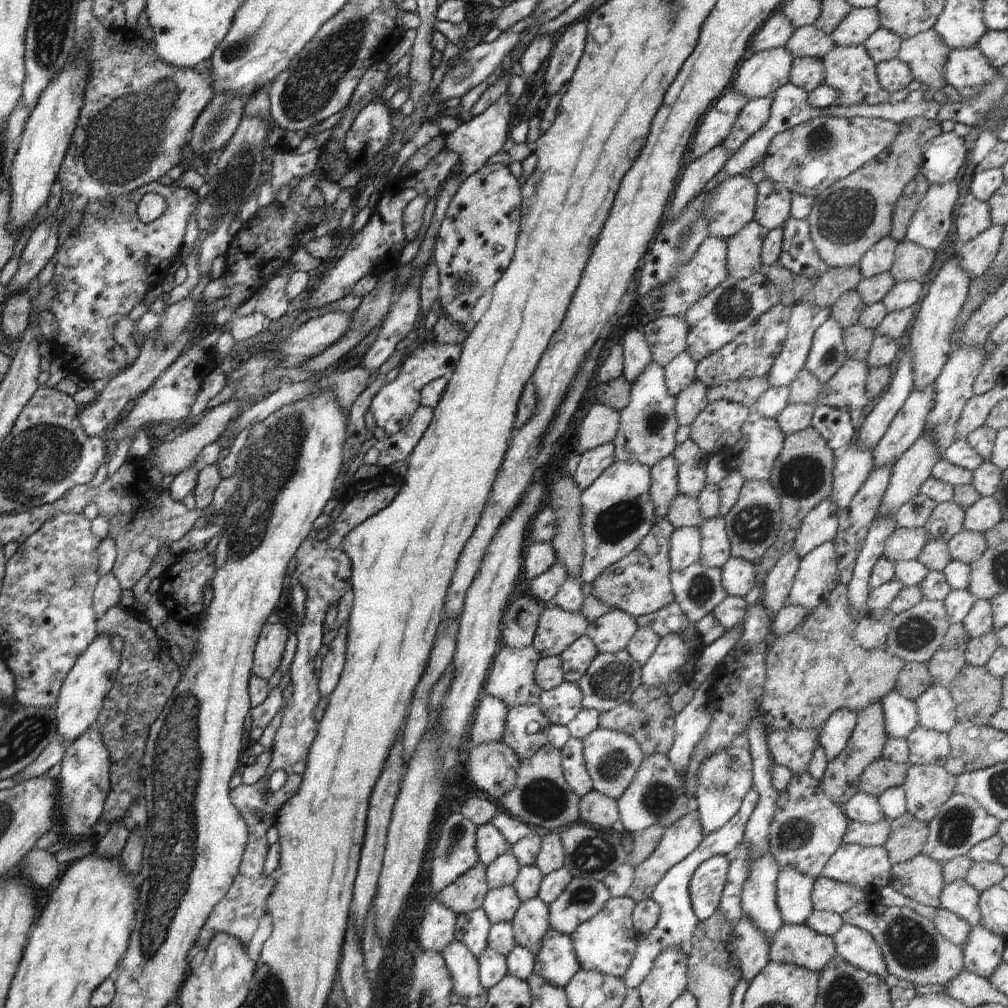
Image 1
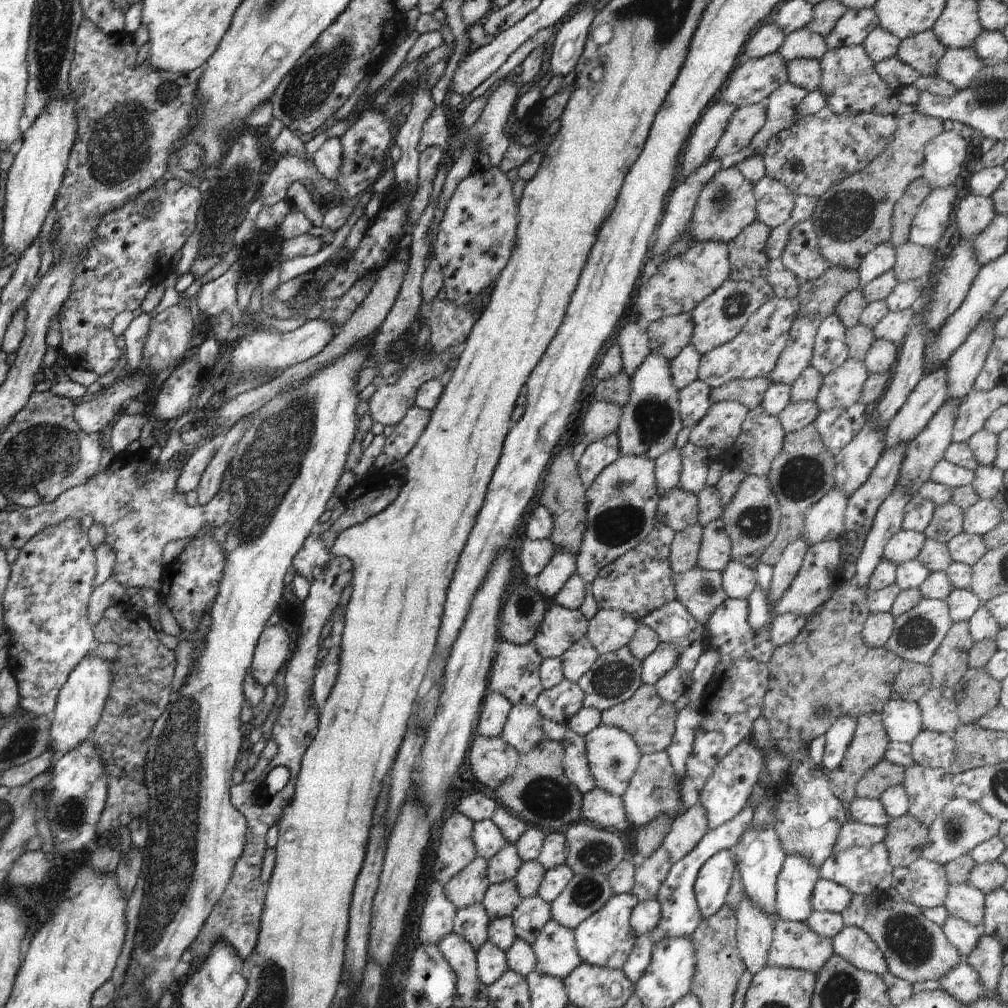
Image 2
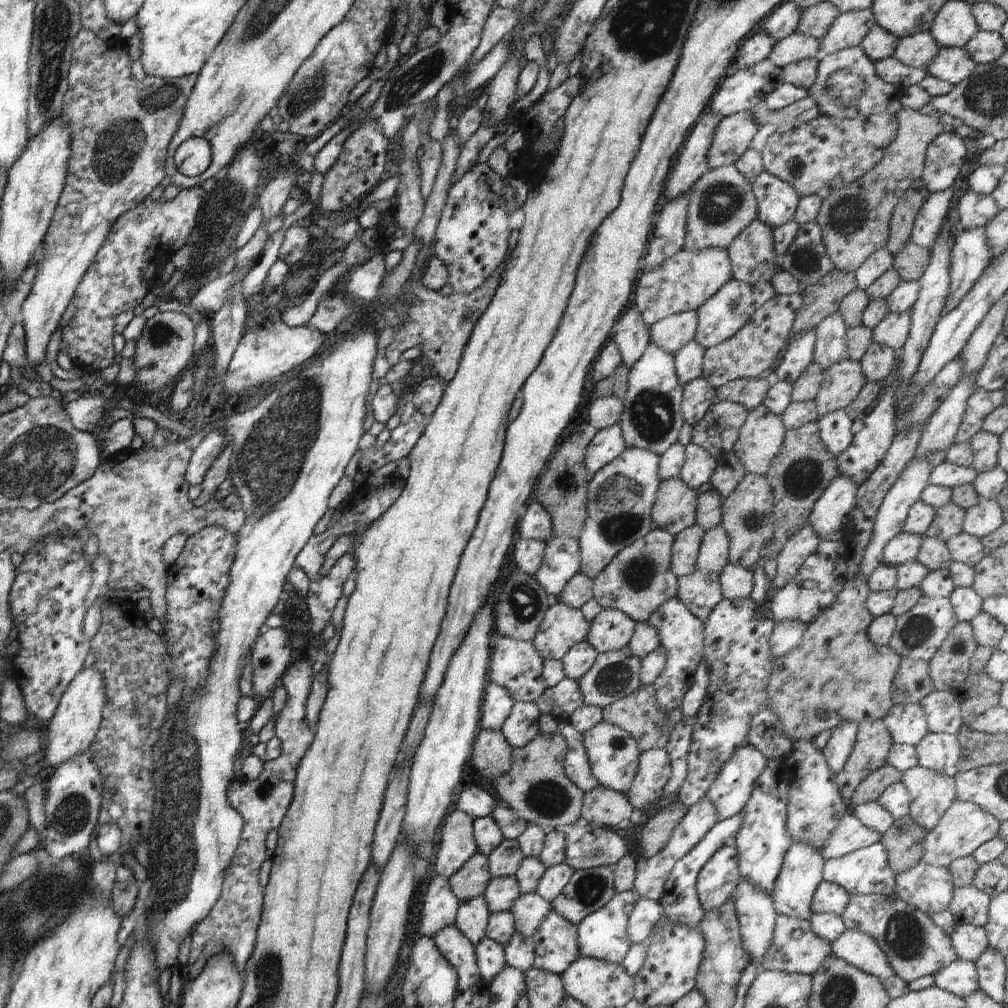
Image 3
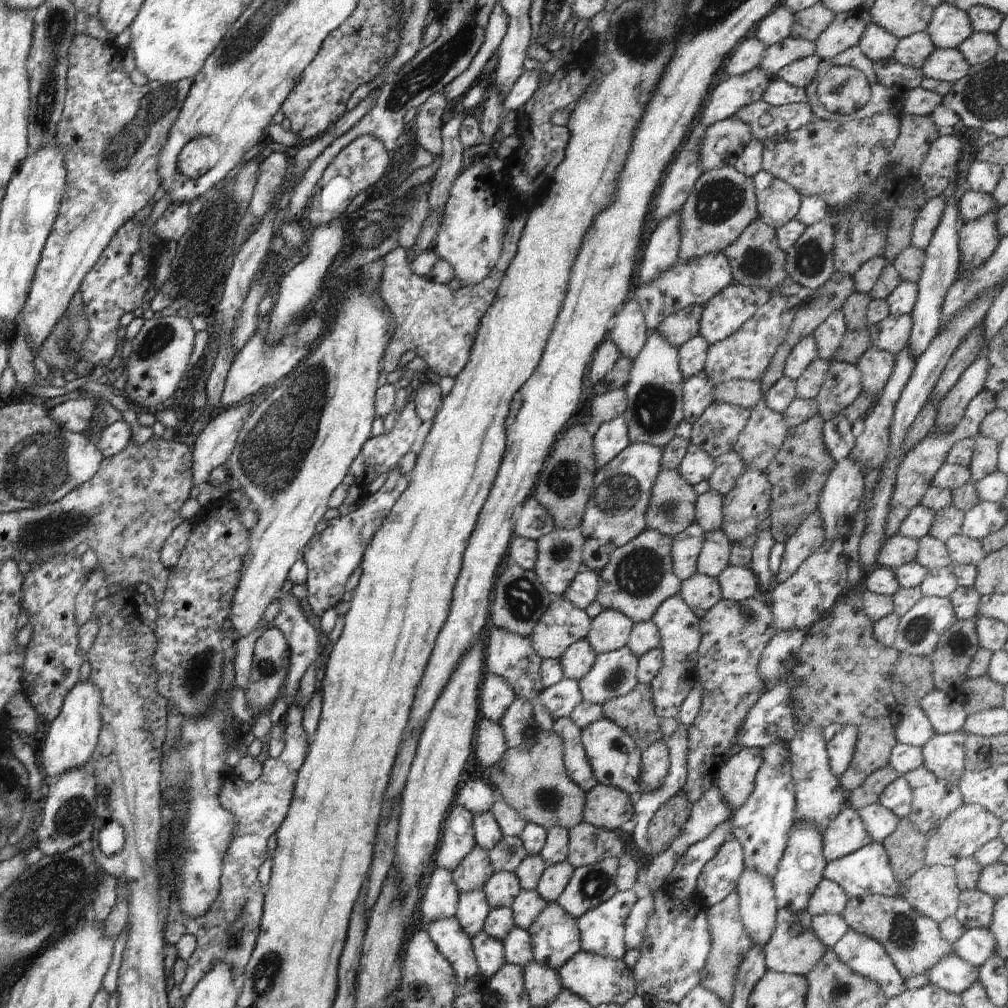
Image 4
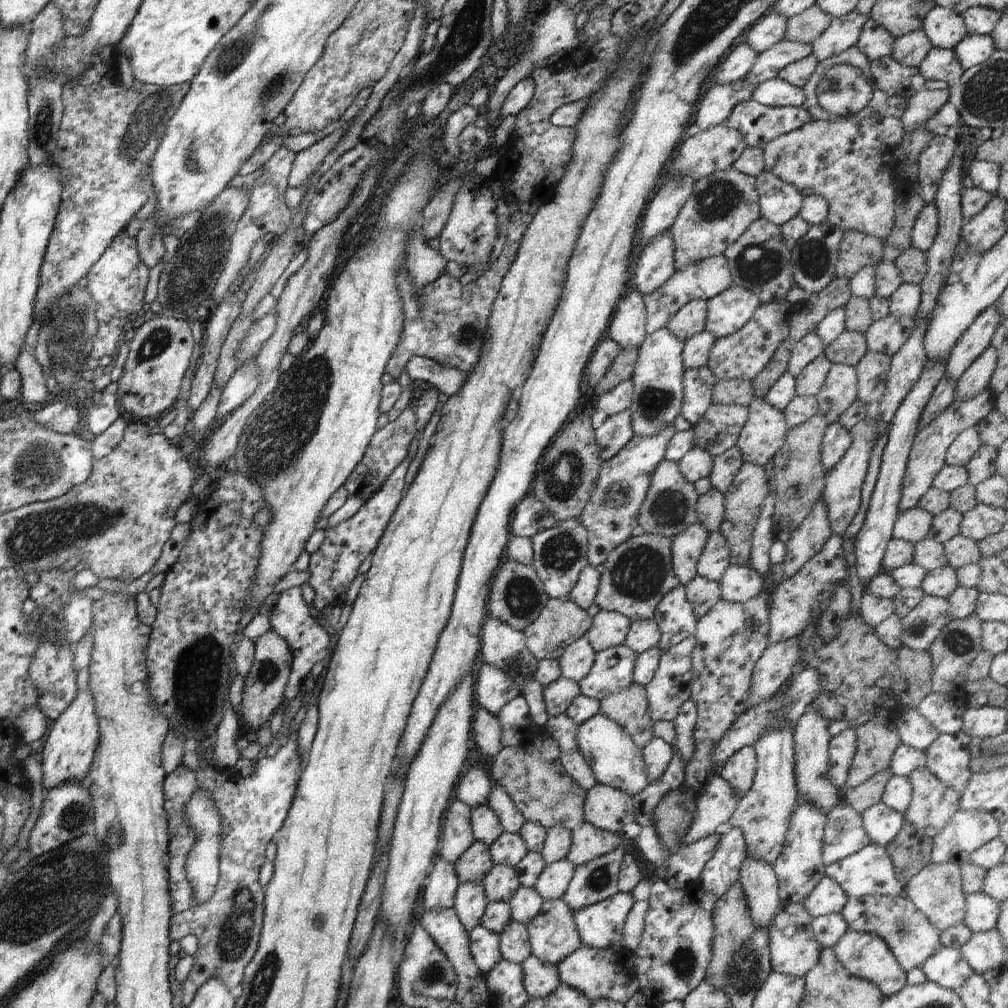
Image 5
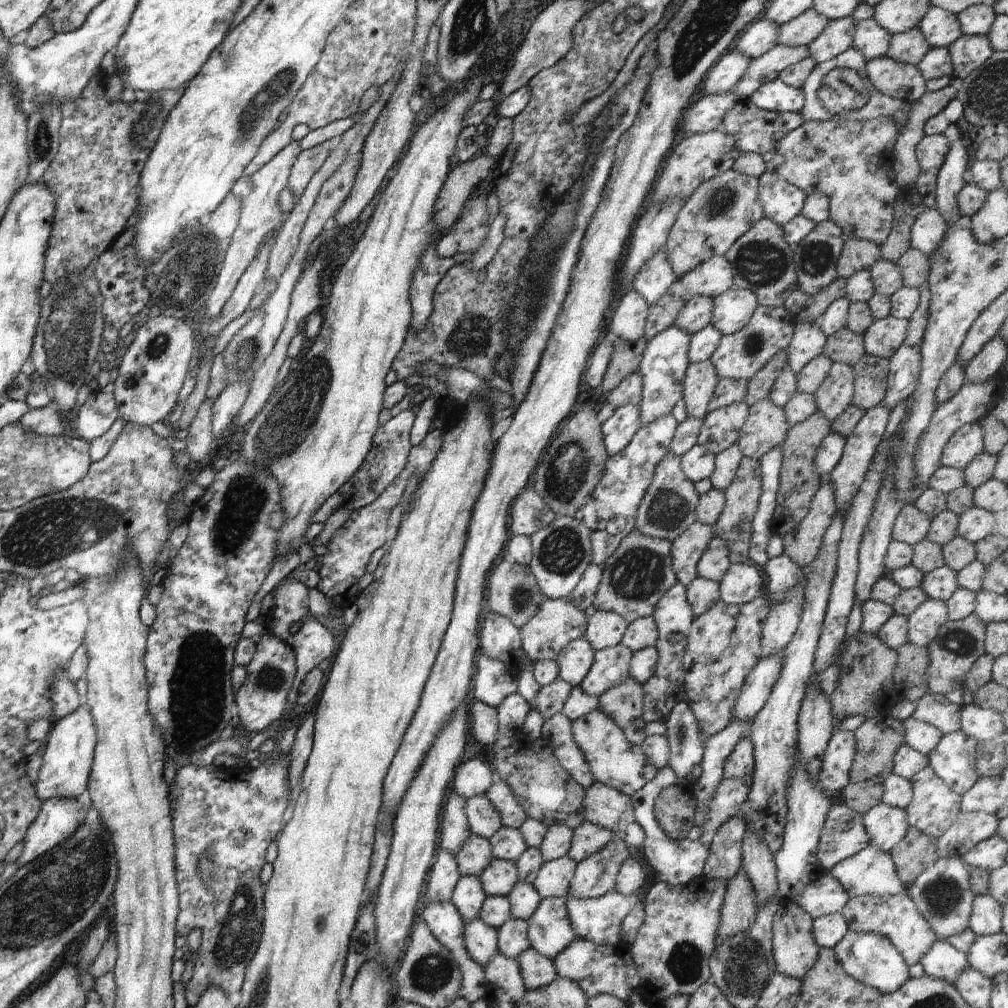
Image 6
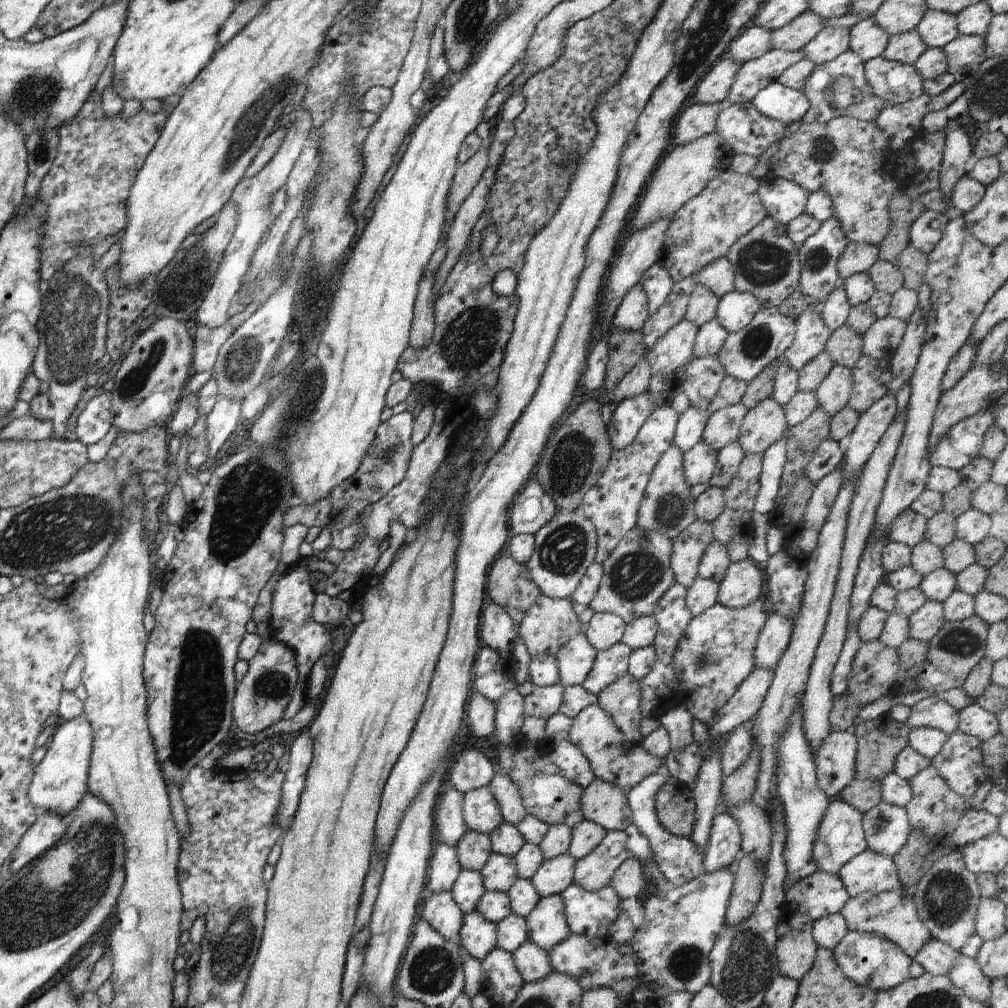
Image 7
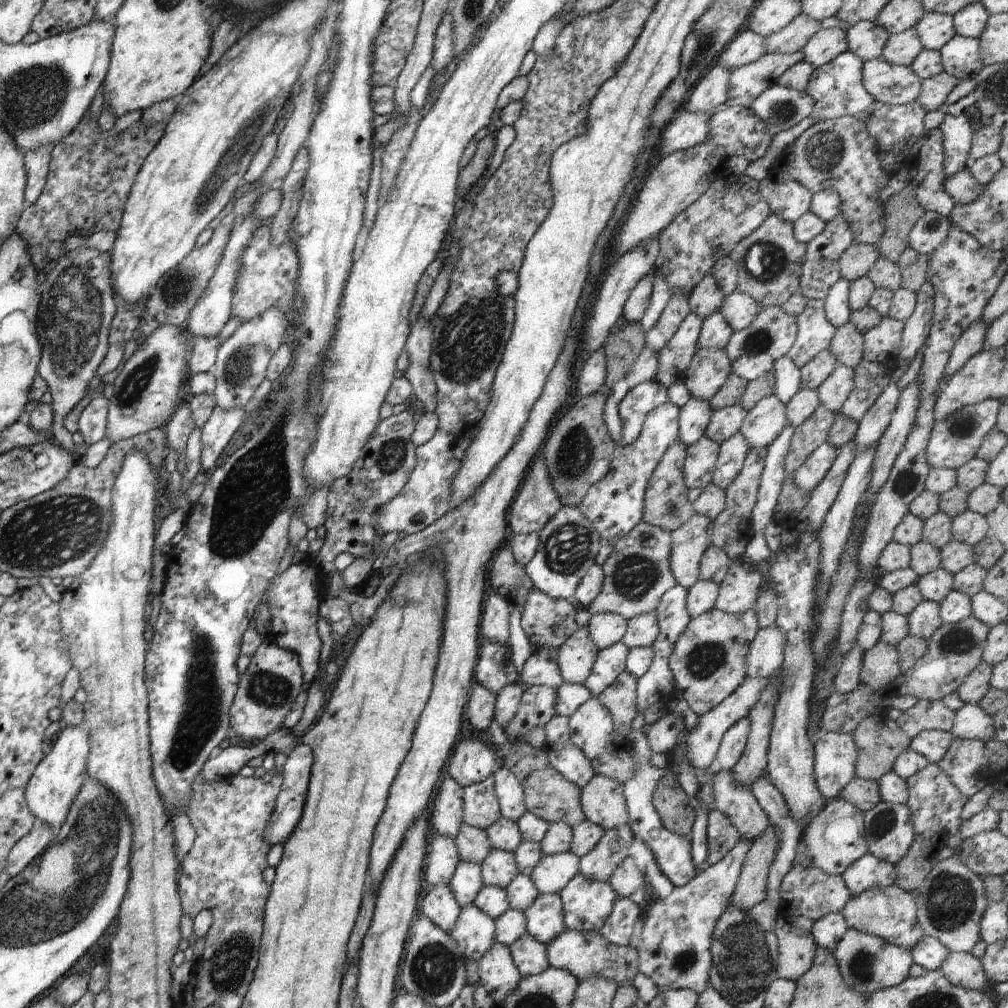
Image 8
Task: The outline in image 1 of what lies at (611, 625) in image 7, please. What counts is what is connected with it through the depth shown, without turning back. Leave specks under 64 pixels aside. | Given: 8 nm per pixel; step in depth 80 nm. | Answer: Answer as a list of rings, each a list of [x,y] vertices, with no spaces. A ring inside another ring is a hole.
[[[612,609],[590,623],[585,634],[592,639],[599,653],[617,653],[627,648],[638,628],[633,616],[620,609]]]

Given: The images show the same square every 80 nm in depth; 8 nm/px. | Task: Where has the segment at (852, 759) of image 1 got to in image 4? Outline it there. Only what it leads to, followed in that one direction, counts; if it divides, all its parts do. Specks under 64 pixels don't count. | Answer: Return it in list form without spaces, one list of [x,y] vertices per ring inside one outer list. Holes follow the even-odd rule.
[[[879,717],[860,725],[857,727],[857,735],[852,762],[848,765],[846,772],[839,778],[839,786],[846,795],[856,790],[875,770],[888,765],[893,746],[898,743],[889,717]]]

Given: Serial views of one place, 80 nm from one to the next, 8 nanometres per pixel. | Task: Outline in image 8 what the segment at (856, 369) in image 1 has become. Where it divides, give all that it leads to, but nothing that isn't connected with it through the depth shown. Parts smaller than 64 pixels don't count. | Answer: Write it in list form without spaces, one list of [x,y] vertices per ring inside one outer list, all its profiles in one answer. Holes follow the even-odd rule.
[[[838,365],[817,389],[821,405],[826,406],[830,412],[839,412],[854,389],[854,378],[854,368]]]

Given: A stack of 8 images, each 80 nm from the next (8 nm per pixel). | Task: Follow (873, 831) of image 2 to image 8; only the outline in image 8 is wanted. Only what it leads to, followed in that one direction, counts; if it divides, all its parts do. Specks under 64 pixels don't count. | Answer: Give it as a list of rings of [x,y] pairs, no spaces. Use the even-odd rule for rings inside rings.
[[[833,799],[825,804],[824,808],[816,814],[816,818],[806,826],[801,837],[804,848],[808,852],[808,860],[814,867],[828,875],[841,876],[848,870],[850,864],[854,864],[868,853],[862,814],[863,812],[856,806],[842,799]]]

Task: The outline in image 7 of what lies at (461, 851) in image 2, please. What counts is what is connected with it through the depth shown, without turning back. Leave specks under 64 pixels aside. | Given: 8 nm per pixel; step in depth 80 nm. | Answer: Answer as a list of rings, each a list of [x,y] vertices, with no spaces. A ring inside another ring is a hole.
[[[447,780],[437,799],[434,814],[436,835],[443,844],[456,847],[467,830],[463,818],[463,793],[459,792]]]

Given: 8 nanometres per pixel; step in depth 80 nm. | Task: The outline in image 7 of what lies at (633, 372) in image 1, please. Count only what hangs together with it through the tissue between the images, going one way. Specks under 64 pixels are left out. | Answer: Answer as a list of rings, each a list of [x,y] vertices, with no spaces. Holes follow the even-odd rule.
[[[636,284],[621,300],[612,325],[622,330],[641,330],[649,318],[648,296],[642,288],[642,284]]]

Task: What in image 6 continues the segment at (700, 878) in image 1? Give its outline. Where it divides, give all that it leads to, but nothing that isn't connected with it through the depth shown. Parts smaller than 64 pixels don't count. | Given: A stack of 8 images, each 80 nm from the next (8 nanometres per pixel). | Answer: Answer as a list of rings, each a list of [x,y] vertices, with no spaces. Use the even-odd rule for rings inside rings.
[[[729,818],[708,841],[709,855],[703,868],[708,880],[729,881],[741,869],[742,843],[747,828],[738,818]]]

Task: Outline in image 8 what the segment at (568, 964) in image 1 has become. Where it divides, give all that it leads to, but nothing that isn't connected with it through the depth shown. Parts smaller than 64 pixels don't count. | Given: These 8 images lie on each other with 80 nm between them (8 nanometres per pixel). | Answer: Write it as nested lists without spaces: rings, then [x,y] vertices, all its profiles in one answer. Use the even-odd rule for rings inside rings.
[[[539,894],[524,910],[527,934],[544,945],[564,933],[564,914],[559,894]]]

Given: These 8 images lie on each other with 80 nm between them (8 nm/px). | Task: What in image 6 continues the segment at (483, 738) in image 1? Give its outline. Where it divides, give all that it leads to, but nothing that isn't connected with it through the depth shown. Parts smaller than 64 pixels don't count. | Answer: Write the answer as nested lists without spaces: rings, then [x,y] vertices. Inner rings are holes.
[[[479,652],[475,666],[472,691],[476,701],[497,709],[508,695],[517,692],[517,677],[508,671],[508,663],[492,660]]]

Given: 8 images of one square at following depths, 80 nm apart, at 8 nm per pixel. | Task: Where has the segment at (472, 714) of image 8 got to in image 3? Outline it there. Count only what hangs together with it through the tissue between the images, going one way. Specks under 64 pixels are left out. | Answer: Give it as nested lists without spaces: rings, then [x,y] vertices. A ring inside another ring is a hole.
[[[479,729],[473,744],[472,764],[484,778],[494,780],[511,767],[512,749],[501,731]]]

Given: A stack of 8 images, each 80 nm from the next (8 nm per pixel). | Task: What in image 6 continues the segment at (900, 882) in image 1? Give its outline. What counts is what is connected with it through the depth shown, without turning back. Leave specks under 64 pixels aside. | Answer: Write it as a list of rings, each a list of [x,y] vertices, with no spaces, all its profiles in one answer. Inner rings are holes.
[[[960,855],[940,857],[936,859],[914,882],[906,889],[906,893],[912,898],[914,904],[918,907],[920,914],[924,920],[928,922],[932,932],[936,934],[938,941],[945,941],[954,936],[954,934],[962,934],[964,930],[970,928],[970,914],[972,914],[972,900],[974,900],[974,892],[970,885],[970,876],[968,874],[967,865],[963,862]]]

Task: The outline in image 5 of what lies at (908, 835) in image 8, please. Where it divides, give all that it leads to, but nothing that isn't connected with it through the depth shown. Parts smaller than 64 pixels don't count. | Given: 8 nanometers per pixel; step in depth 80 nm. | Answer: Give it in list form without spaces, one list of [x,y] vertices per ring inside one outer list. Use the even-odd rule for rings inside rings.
[[[882,802],[867,808],[861,815],[871,842],[884,848],[895,839],[905,820],[903,814],[897,813]]]

